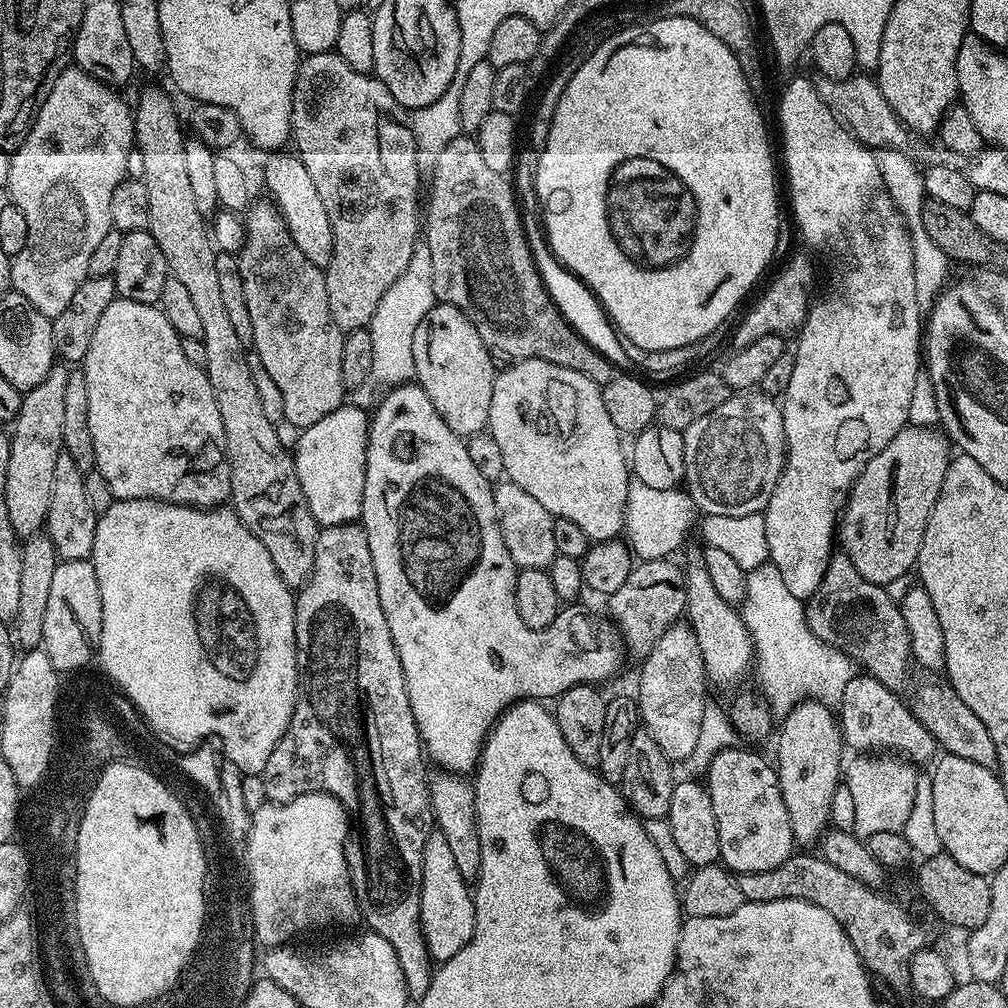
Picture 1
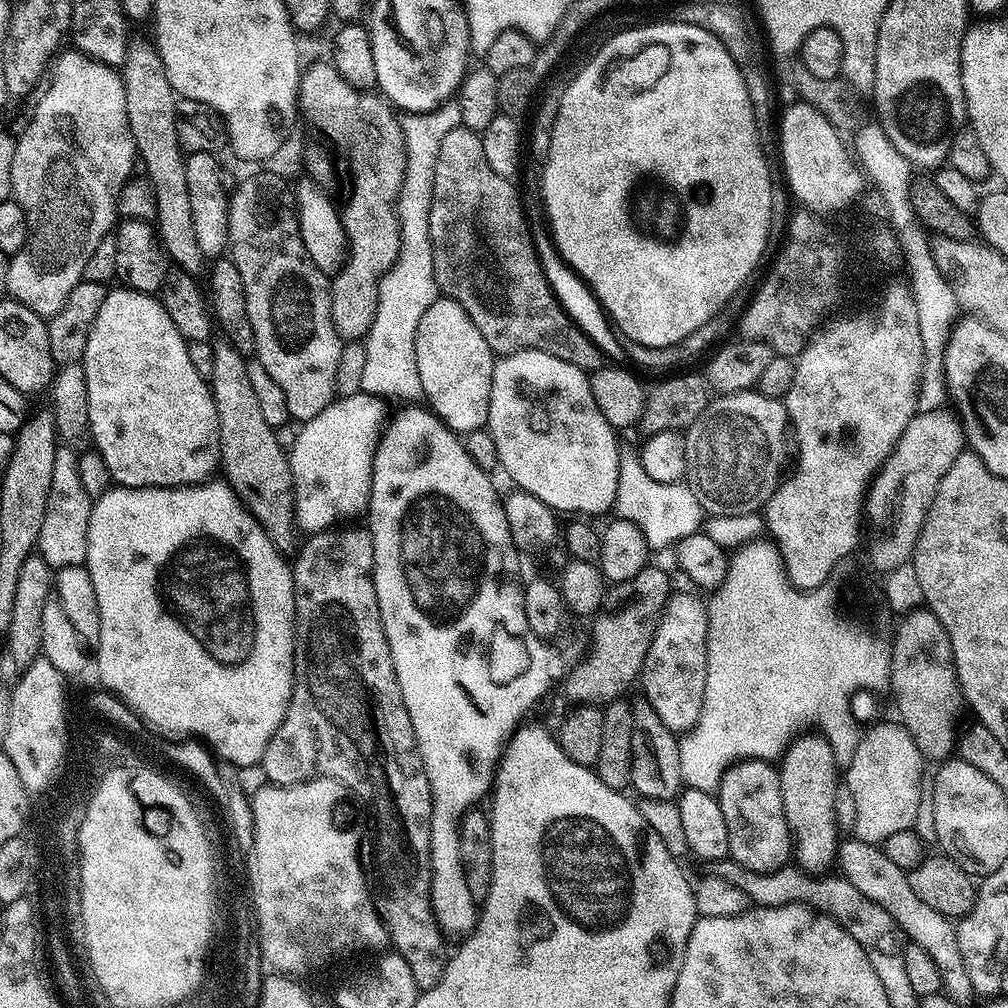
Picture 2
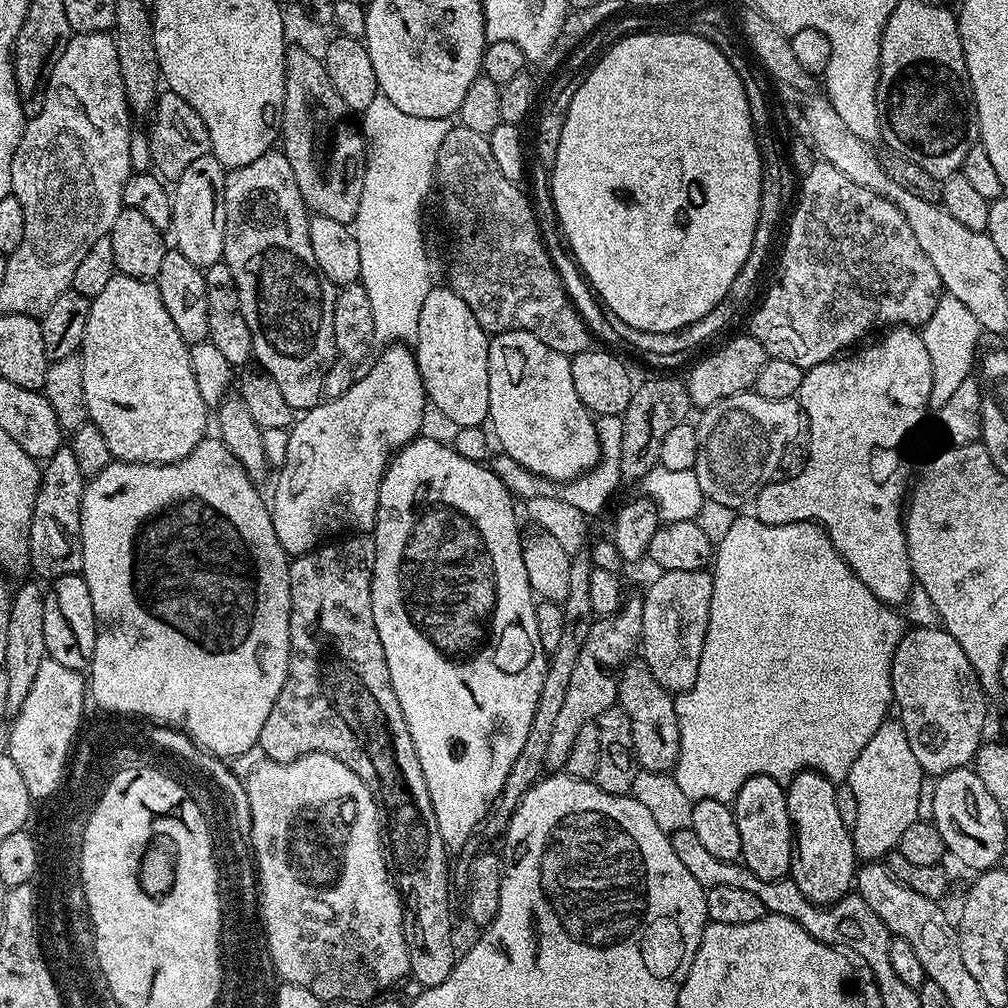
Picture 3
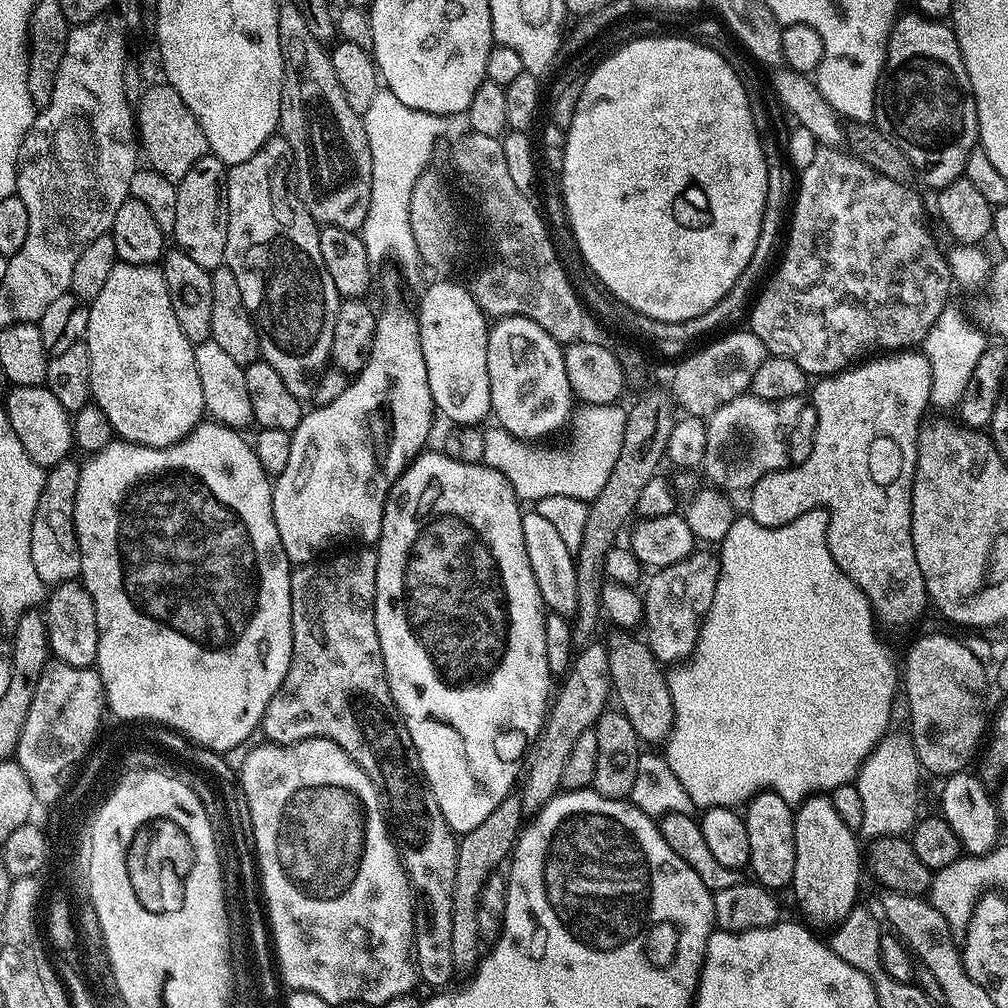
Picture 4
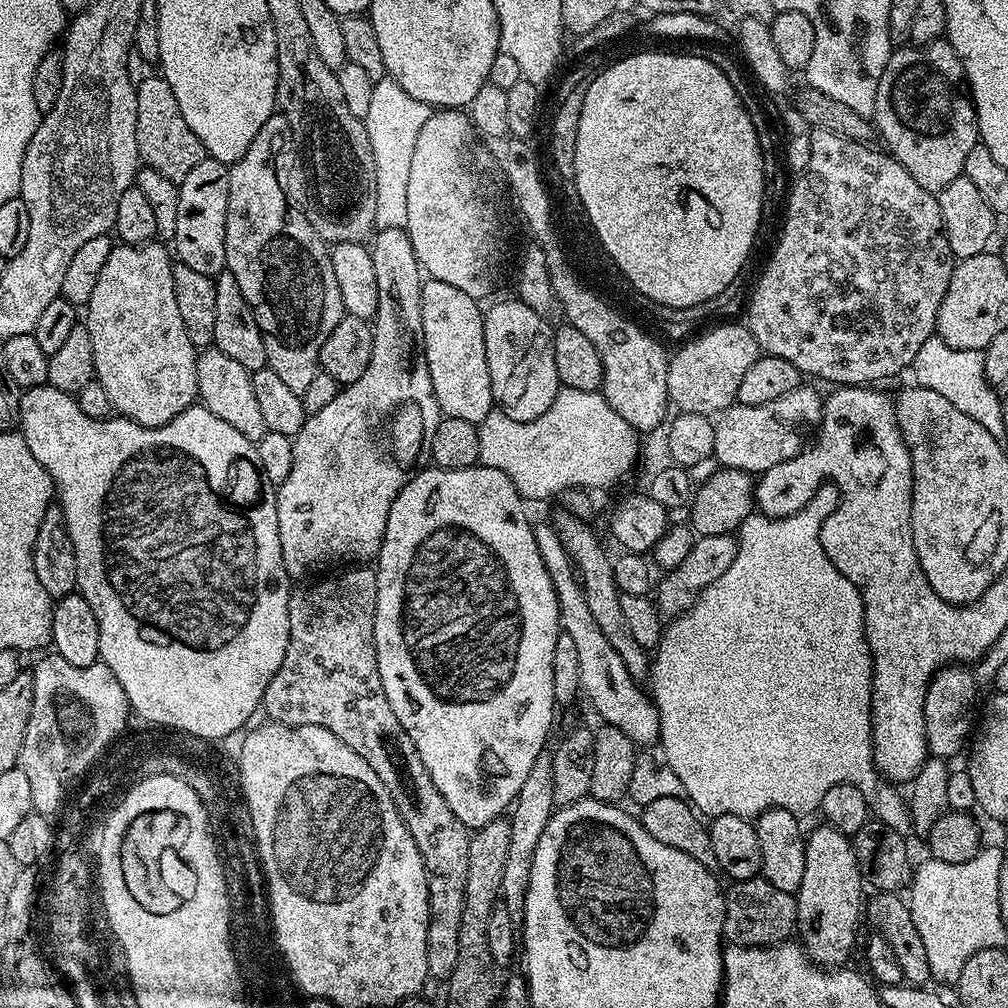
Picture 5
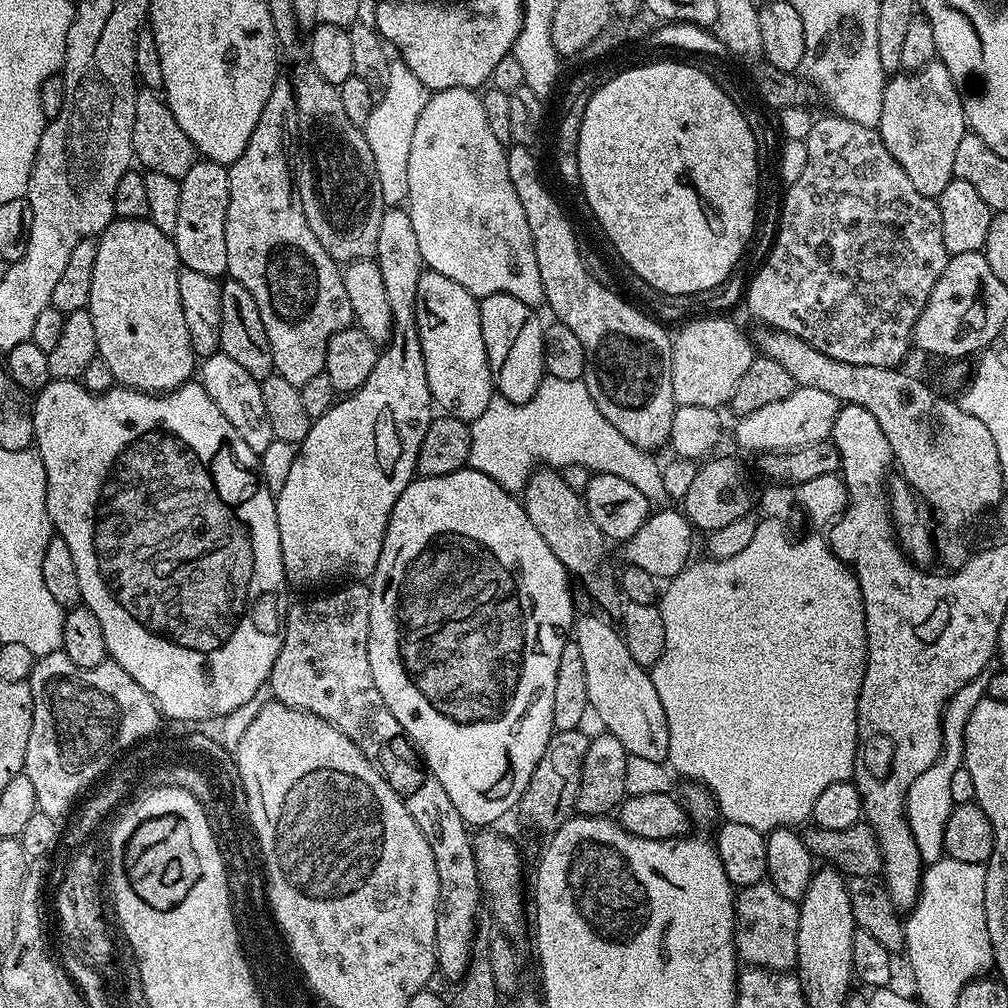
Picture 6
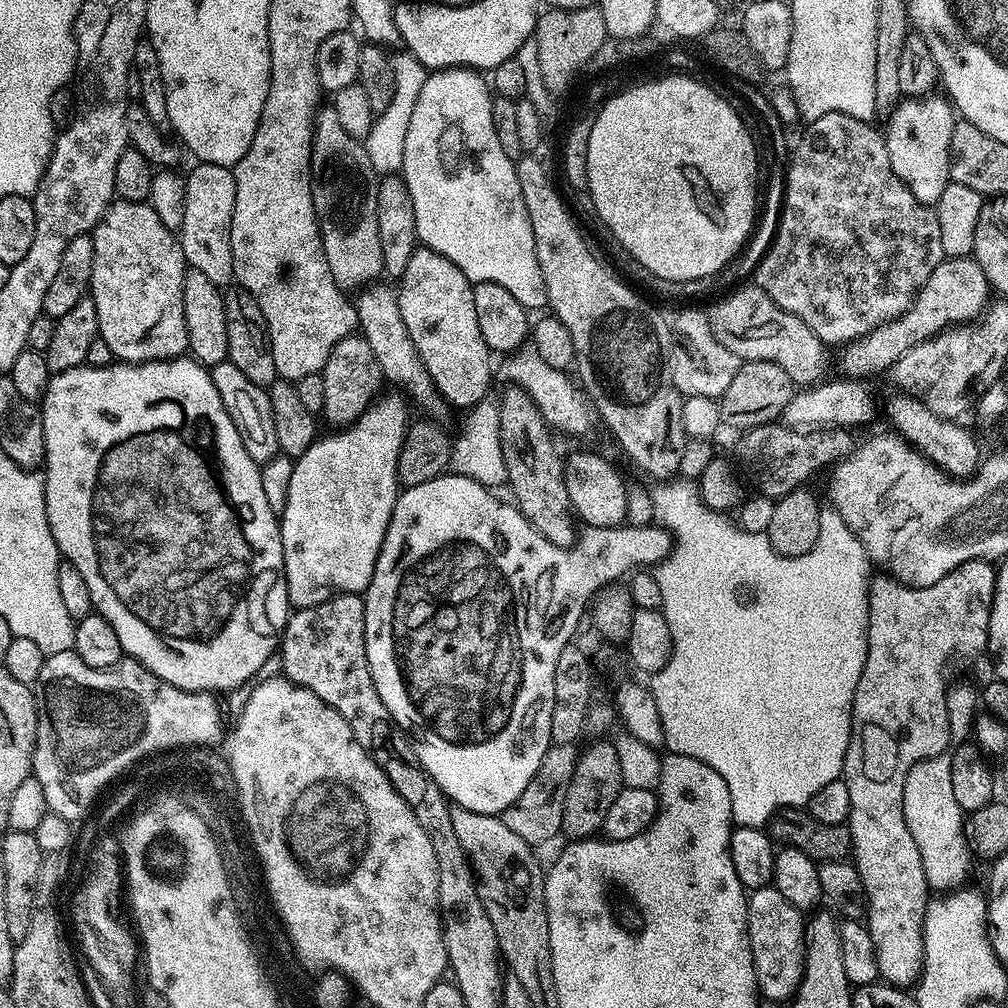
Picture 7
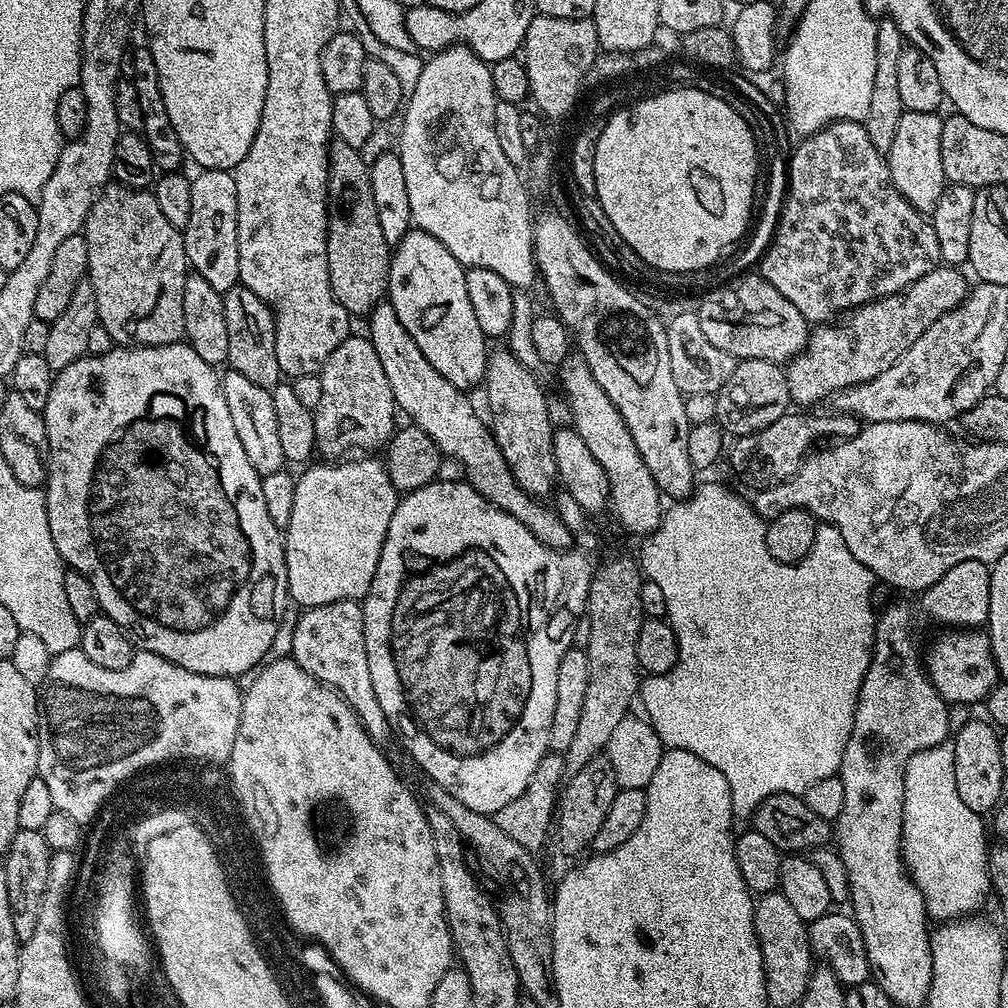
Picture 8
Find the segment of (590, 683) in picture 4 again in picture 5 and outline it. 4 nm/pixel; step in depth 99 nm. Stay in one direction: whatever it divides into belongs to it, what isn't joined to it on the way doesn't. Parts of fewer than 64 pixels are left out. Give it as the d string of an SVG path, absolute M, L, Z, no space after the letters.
M541 754L534 766L530 766L530 774L526 774L526 782L522 782L522 790L518 790L508 820L510 851L506 853L506 870L502 870L500 900L502 907L510 910L510 918L518 926L524 922L524 895L528 889L530 862L534 862L534 846L538 846L542 830L546 830L546 822L550 822L556 807L552 786L552 758L551 755Z

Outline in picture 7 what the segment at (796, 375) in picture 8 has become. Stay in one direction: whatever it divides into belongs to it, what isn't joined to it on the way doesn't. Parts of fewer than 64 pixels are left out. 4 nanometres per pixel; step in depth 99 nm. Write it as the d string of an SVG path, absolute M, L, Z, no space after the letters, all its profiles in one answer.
M949 256L926 278L916 301L896 320L883 324L875 331L853 341L843 349L844 364L849 375L872 376L875 372L887 373L893 364L902 358L914 346L953 326L964 326L975 321L989 307L990 289L986 282L986 274L982 274L982 266L972 256Z

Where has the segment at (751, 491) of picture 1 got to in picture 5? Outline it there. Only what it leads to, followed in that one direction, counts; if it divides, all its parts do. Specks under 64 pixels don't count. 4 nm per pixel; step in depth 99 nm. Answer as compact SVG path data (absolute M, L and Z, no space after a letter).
M801 386L774 398L774 402L762 402L762 406L736 404L715 421L714 450L715 463L720 468L733 468L749 474L762 474L778 462L786 462L802 451L800 428L807 424L819 425L824 415L825 397L812 388Z

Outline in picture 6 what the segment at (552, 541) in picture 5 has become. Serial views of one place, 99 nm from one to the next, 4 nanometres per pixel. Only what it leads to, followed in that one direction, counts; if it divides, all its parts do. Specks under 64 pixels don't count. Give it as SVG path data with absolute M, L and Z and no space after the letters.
M581 615L574 624L574 643L582 653L582 662L585 663L586 690L589 707L597 714L604 724L603 729L617 737L631 756L649 759L650 762L664 764L669 754L669 726L666 722L665 710L662 709L661 698L654 688L651 673L635 662L629 648L624 642L623 635L605 617Z

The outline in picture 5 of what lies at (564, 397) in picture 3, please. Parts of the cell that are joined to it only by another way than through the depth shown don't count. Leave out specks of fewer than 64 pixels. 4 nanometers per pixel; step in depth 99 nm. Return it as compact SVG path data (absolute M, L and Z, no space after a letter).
M519 298L511 299L500 300L484 312L486 366L490 366L495 407L514 422L530 422L550 410L562 387L554 366L554 328Z

